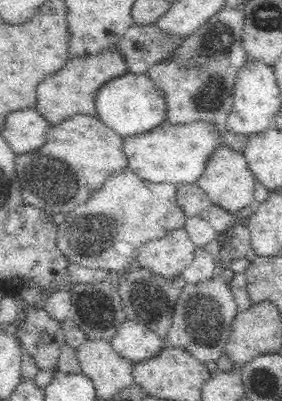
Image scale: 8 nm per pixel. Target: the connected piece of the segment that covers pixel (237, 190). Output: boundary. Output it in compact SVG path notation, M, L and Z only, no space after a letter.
M225 145L216 149L197 183L209 195L212 204L223 207L232 215L246 206L254 205L255 179L243 151L235 151Z

